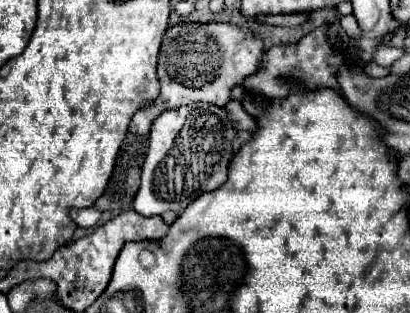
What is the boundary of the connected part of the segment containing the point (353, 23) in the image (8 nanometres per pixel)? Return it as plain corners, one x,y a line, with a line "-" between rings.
343,16
343,18
341,18
341,26
343,26
343,30
345,30
351,38
359,38
359,36
361,36
361,28
359,28
359,24
357,24
357,20
355,20
353,16

